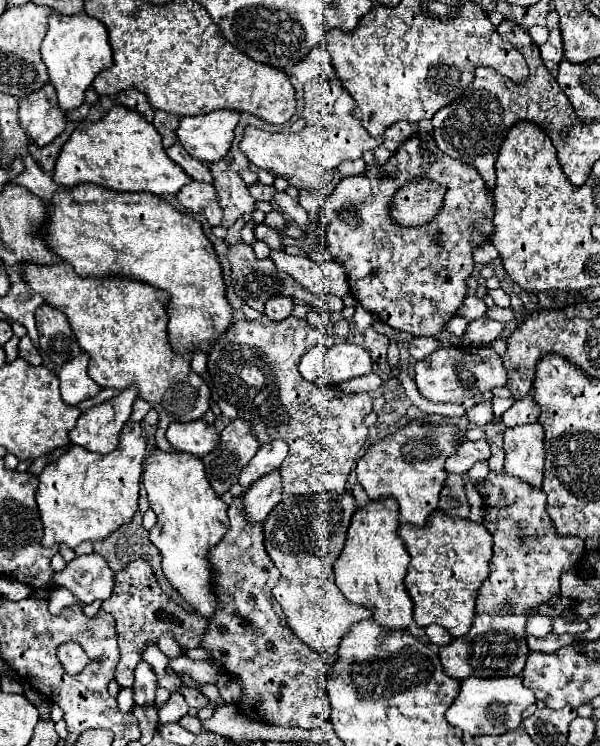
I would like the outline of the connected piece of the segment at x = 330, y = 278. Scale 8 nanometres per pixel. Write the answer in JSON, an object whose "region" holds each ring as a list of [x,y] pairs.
{"region":[[[272,252],[270,258],[274,260],[276,268],[290,274],[298,284],[308,288],[316,296],[346,296],[348,294],[348,280],[344,268],[330,260],[330,262],[314,262],[310,258],[292,256],[286,252]]]}

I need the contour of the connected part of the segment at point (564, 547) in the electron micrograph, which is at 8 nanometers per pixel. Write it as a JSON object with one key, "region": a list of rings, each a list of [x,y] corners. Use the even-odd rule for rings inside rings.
{"region":[[[490,472],[478,488],[484,500],[484,526],[494,536],[490,576],[482,582],[476,600],[476,612],[482,614],[528,614],[532,608],[560,594],[560,574],[568,568],[580,568],[584,558],[584,540],[560,536],[546,514],[546,494],[530,488],[526,482],[508,474]]]}

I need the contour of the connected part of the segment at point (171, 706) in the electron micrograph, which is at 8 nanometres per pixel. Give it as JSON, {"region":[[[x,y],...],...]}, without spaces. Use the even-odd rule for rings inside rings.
{"region":[[[172,694],[170,700],[158,712],[162,724],[166,724],[166,722],[178,722],[186,714],[188,714],[188,704],[186,704],[186,700],[184,700],[182,694]]]}

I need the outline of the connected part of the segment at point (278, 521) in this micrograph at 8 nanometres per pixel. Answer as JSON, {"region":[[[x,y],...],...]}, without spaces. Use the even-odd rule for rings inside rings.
{"region":[[[346,492],[342,500],[330,504],[322,494],[288,496],[264,520],[264,546],[280,570],[274,598],[282,606],[296,638],[320,654],[336,654],[342,636],[352,624],[372,618],[368,608],[348,602],[334,584],[332,566],[346,542],[346,530],[354,510],[356,500],[350,492]]]}

